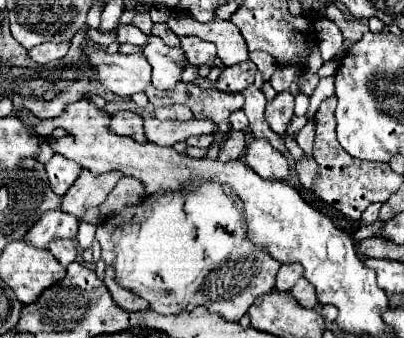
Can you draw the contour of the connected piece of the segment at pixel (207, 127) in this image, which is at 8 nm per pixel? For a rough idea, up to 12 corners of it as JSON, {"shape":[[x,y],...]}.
{"shape":[[145,119],[145,139],[175,145],[191,135],[215,133],[211,121]]}

